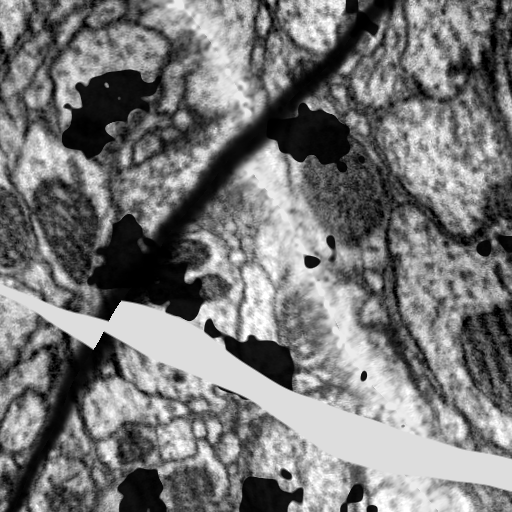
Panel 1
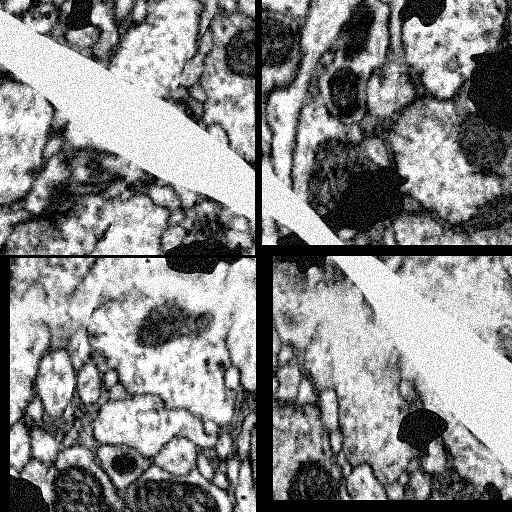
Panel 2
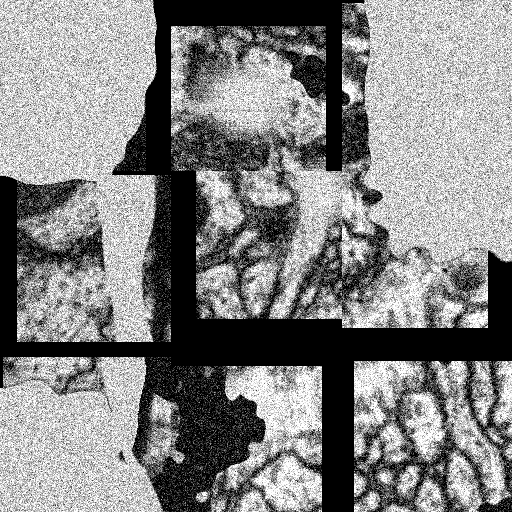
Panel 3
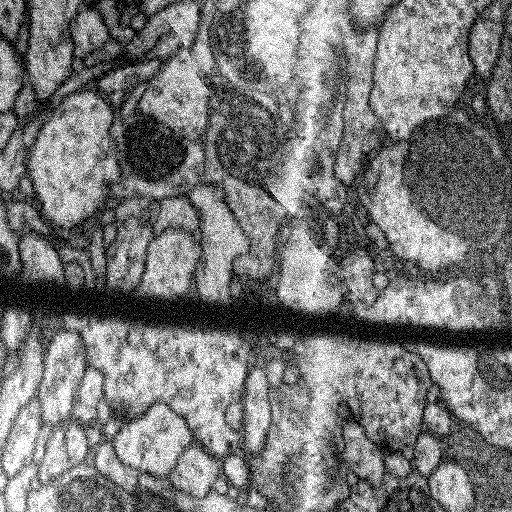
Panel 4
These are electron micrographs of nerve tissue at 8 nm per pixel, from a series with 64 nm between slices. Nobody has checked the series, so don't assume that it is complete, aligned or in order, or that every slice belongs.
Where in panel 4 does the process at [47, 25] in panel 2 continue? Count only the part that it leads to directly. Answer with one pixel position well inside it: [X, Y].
[26, 106]

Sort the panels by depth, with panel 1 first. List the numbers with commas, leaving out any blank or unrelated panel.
1, 2, 3, 4

